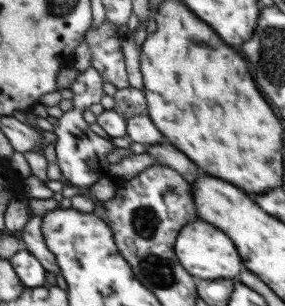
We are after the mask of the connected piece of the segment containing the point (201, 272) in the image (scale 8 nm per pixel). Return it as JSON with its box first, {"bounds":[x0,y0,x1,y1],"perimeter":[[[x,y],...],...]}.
{"bounds":[176,220,242,281],"perimeter":[[[202,220],[187,224],[188,226],[184,226],[184,230],[179,232],[180,238],[176,238],[176,258],[180,258],[180,262],[184,262],[184,266],[188,266],[188,270],[192,270],[192,276],[196,278],[212,281],[220,278],[234,279],[240,270],[242,260],[236,254],[235,243],[232,244],[220,230]]]}

